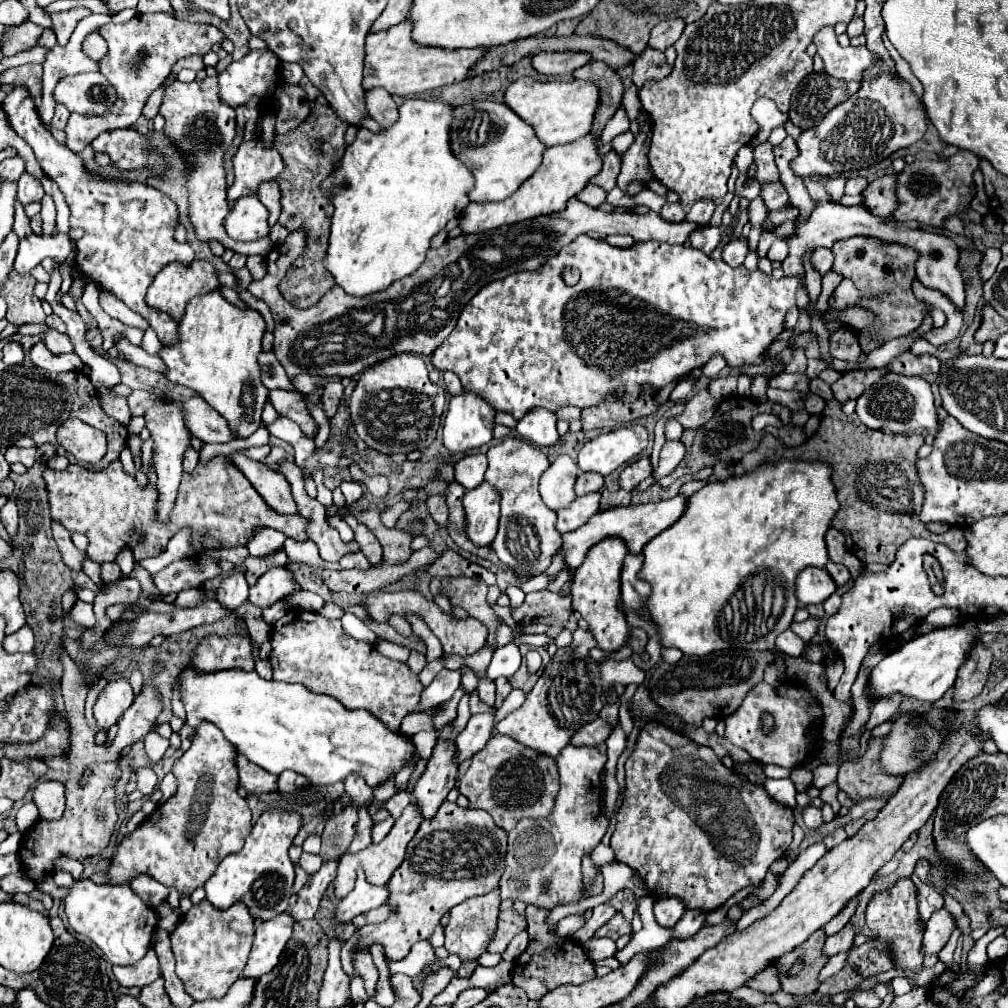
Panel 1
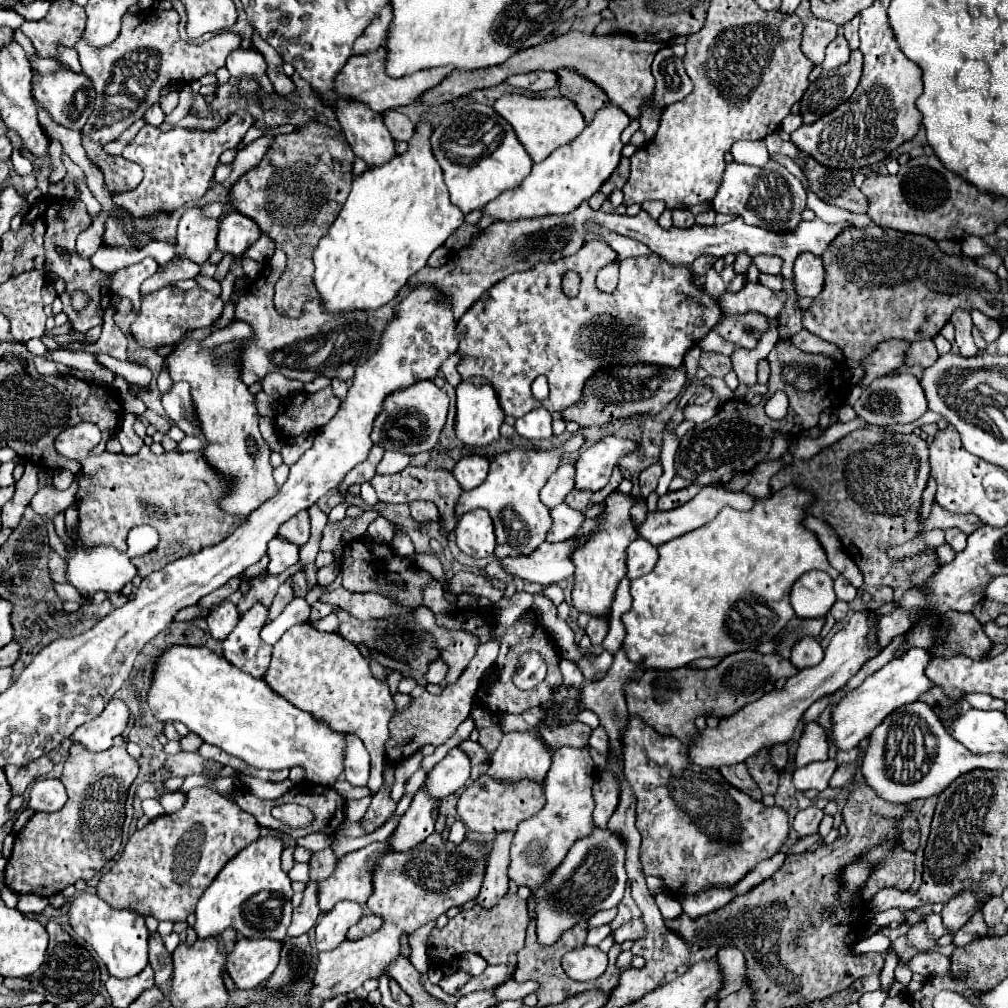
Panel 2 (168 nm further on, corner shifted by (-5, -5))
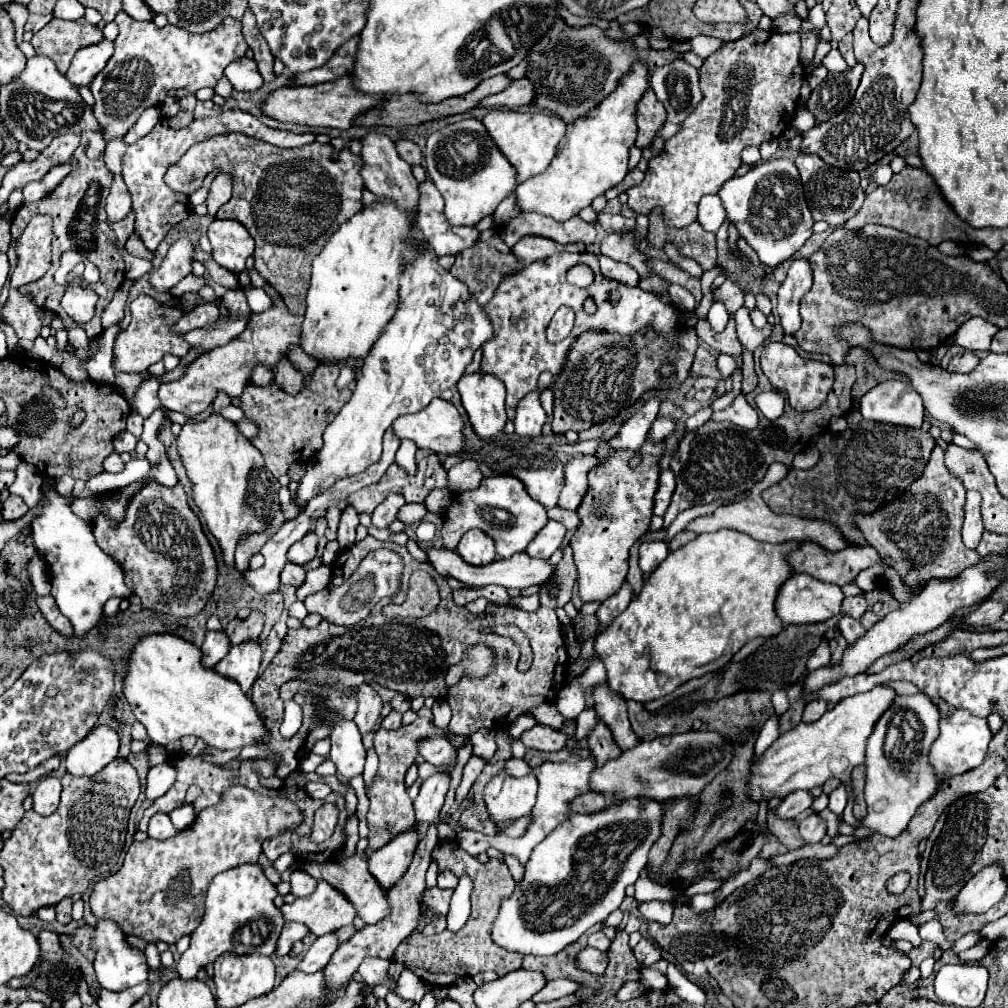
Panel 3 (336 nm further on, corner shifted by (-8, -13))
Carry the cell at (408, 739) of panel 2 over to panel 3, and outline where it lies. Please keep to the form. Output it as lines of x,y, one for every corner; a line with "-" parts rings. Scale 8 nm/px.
417,717
413,723
409,725
401,725
399,729
379,729
373,737
373,747
379,755
379,771
377,777
373,781
373,787
369,789
369,799
371,799
371,807
367,813
367,821
369,821
369,851
375,851
379,847
383,847
385,843
389,843
395,835
399,835
401,831
407,831
409,827
415,825
415,811
413,811
413,803
407,797
403,779
405,779
405,771
415,763
415,757
419,755
419,743
425,737
449,737
449,729
441,729
437,727
429,717

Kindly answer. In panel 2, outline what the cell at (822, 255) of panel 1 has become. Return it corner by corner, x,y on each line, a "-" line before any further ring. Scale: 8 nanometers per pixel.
802,253
794,261
794,291
798,297
816,297
824,287
824,265
818,255

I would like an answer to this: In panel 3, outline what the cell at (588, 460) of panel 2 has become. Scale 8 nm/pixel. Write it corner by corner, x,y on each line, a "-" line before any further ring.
583,455
575,457
565,465
565,487
561,491
559,507
563,509
577,509
589,489
587,475
593,467
597,467
601,459
597,455

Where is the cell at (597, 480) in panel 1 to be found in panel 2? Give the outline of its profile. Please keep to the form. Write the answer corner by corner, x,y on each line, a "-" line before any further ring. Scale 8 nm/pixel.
574,489
574,491
570,491
570,495
566,495
564,503
570,505
570,507
574,507
574,509
578,509
578,511
584,511
586,505
588,505
588,501
590,501
590,495
592,495
590,491
578,491
578,489

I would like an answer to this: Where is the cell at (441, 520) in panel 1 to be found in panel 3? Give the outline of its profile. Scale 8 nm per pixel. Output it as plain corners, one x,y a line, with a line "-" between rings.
403,505
397,519
403,521
405,525
413,525
413,523
421,523
425,513
427,513
425,505

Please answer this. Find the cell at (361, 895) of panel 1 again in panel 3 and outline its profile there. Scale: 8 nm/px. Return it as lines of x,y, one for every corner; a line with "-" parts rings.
335,931
317,937
315,943
311,945
311,949
305,953
303,961
297,965
297,969
305,971
305,973
315,973
315,971
323,969
329,963
331,955
335,953
337,945
339,945
339,941
337,941
337,933

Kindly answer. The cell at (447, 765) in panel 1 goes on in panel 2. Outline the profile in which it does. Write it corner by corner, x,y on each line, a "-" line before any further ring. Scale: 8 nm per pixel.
424,789
414,795
412,805
398,821
398,827
390,835
388,851
410,851
434,833
434,823
438,817
438,801
430,799

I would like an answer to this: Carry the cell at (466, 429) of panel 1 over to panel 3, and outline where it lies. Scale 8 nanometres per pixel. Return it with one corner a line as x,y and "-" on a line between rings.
473,373
461,377
457,389
473,431
481,439
497,437
507,423
505,385
493,375

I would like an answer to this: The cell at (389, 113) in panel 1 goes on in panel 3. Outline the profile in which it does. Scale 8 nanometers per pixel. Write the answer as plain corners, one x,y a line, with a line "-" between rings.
401,137
401,139
395,141
395,147
397,147
397,153
399,153
409,165
421,163
421,149
417,147
417,143

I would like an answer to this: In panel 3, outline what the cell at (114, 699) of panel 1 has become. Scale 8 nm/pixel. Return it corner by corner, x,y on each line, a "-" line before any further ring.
97,725
83,741
67,753
67,771
71,775
95,775
119,753
119,733
109,725

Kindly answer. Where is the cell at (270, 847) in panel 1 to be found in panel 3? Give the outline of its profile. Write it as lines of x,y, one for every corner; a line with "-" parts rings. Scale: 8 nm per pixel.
245,863
217,875
207,891
205,915
199,927
191,933
189,949
181,955
177,963
179,977
181,979
195,977
201,967
213,963
219,955
227,951
237,955
245,953
273,955
277,939
285,925
285,917
273,901
277,895
279,895
277,887
265,877
263,867
259,863

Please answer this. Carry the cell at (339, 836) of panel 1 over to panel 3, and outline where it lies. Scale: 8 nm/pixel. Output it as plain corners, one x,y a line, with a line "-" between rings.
295,871
291,875
291,893
297,897
307,897
317,887
317,879
307,875
307,871

